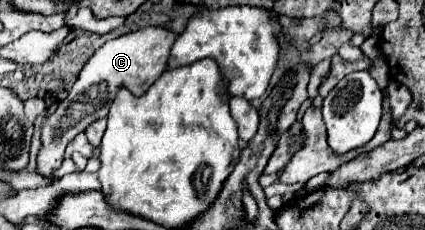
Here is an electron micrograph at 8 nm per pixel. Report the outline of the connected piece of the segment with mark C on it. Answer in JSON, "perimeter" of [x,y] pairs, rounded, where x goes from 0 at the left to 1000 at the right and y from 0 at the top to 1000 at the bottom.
{"perimeter":[[[344,117],[278,170],[245,187],[198,283],[160,422],[136,448],[136,474],[108,517],[99,552],[99,639],[85,674],[85,743],[94,761],[122,761],[151,700],[155,630],[202,552],[254,500],[254,465],[268,439],[282,378],[306,387],[315,413],[339,413],[348,378],[386,317],[405,187],[419,152],[386,117]]]}

